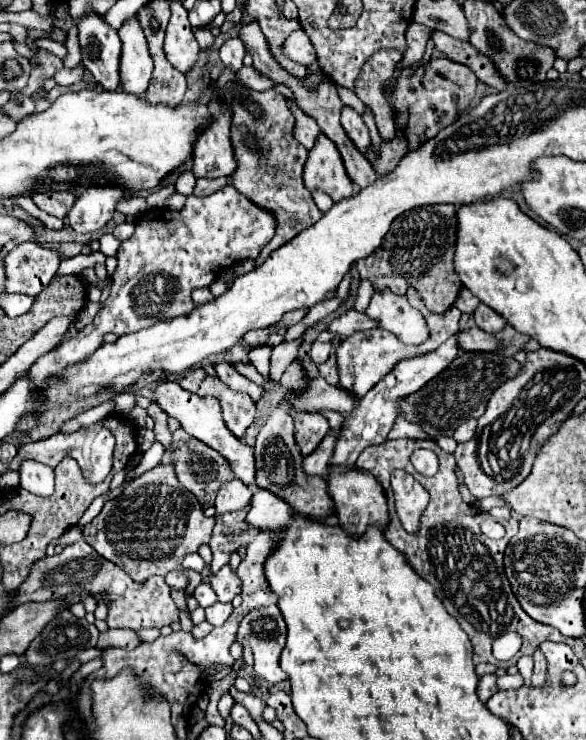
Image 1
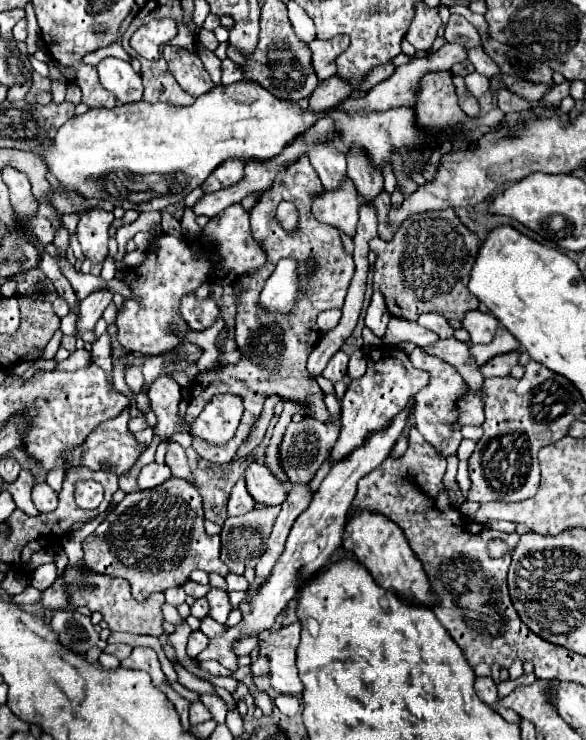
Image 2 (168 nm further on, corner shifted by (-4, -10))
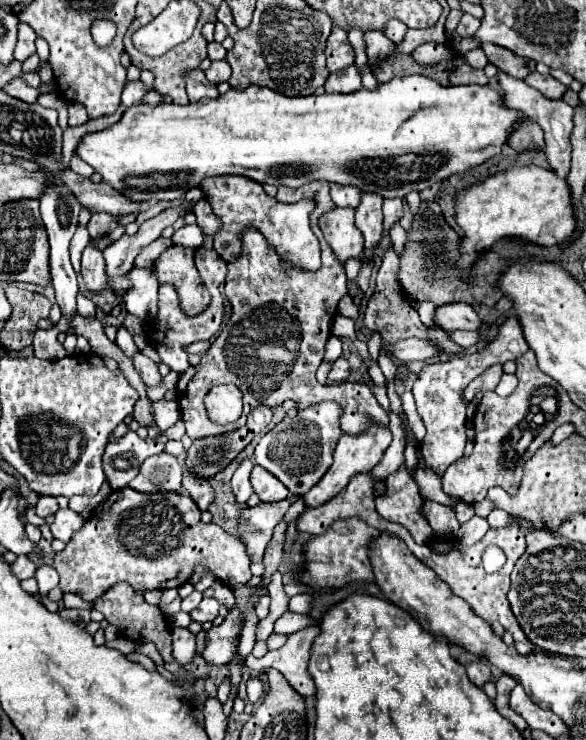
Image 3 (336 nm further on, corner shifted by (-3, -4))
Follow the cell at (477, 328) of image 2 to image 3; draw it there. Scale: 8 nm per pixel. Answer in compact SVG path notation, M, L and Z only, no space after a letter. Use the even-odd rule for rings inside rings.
M451 303L435 309L435 327L443 329L445 333L453 333L457 329L463 331L477 331L481 327L479 315L467 303Z

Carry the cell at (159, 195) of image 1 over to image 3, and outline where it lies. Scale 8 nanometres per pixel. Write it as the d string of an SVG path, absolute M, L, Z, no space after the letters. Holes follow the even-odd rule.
M93 213L91 221L87 223L87 229L89 229L91 237L95 239L95 237L101 237L103 233L111 233L117 225L119 223L115 221L113 215L109 215L109 213Z

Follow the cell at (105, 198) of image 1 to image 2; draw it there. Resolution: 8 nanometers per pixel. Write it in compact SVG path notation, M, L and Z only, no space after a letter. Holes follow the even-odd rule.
M90 207L80 213L80 223L76 229L76 237L80 241L82 253L92 263L102 263L108 253L108 231L112 227L114 213L104 211L100 207Z

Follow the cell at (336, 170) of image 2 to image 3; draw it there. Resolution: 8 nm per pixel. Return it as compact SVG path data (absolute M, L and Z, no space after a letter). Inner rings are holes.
M331 185L331 197L333 197L335 205L351 207L351 209L357 209L359 201L361 201L361 193L357 189L341 187L341 185Z

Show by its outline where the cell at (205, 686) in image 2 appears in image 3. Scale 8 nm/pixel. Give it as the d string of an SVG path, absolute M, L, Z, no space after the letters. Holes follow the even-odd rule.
M121 583L121 585L111 587L107 593L103 593L95 601L95 609L101 611L111 625L115 625L119 631L123 631L123 637L125 639L131 639L131 641L139 641L139 639L153 641L157 645L157 651L161 653L161 657L165 661L173 661L173 657L171 657L171 631L169 631L169 625L167 625L167 617L161 613L159 607L149 605L143 599L143 595L135 593L131 589L131 585Z

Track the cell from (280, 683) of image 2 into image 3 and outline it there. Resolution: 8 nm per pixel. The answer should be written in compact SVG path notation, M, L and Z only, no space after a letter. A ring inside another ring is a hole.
M317 625L301 629L289 635L287 643L281 649L269 651L265 657L261 658L255 658L250 654L245 659L245 664L257 672L273 667L291 683L291 687L297 693L301 693L303 697L311 697L315 695L315 683L307 671L307 665L311 657L311 645L319 633L321 631Z

